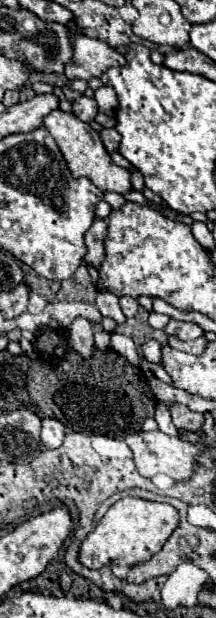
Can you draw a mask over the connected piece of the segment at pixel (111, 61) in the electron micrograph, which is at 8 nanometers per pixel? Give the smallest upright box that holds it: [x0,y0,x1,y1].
[64,35,128,81]

